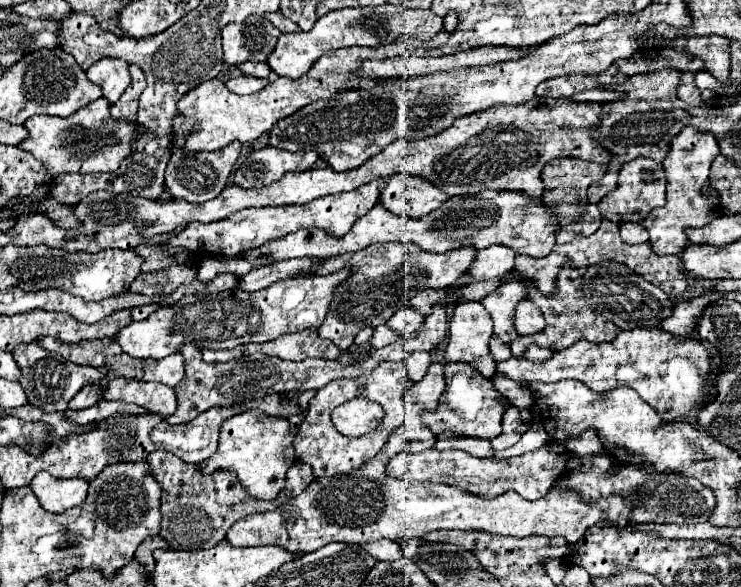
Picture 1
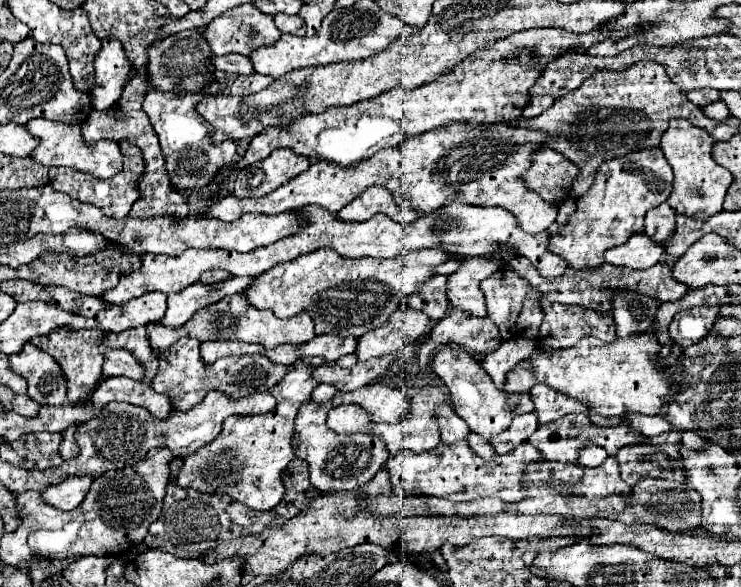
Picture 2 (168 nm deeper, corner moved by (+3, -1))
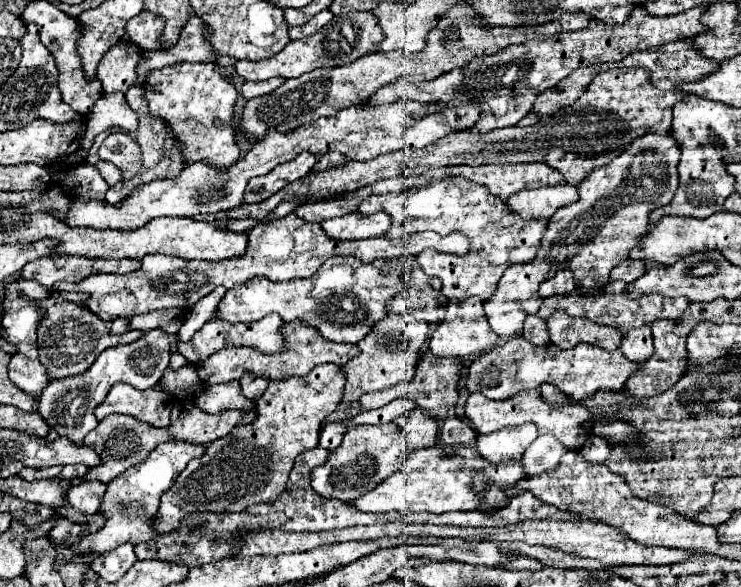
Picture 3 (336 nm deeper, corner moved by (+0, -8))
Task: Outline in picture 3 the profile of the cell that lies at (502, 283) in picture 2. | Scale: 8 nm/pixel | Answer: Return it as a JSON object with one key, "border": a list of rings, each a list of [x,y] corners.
{"border":[[[646,134],[634,138],[610,164],[586,174],[576,186],[580,200],[556,210],[548,220],[548,230],[534,262],[508,266],[496,292],[484,302],[484,312],[492,330],[502,338],[518,336],[528,312],[538,312],[543,303],[544,299],[538,296],[540,282],[552,278],[558,270],[572,270],[582,288],[602,290],[610,280],[612,268],[628,260],[628,250],[646,234],[650,212],[666,206],[674,198],[678,188],[678,162],[680,146],[670,134]]]}

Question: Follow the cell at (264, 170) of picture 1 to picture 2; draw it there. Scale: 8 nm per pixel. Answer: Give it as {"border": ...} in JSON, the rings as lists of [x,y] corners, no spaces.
{"border":[[[275,149],[267,159],[239,169],[233,193],[237,197],[263,197],[281,187],[287,179],[307,171],[309,165],[309,159],[303,155]]]}

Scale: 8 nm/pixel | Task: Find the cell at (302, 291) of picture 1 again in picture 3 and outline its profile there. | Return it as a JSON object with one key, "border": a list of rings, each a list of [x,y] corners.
{"border":[[[270,314],[258,322],[246,322],[246,324],[230,324],[230,322],[212,318],[194,334],[194,338],[190,342],[186,342],[186,344],[178,342],[178,350],[188,362],[192,362],[196,366],[200,366],[210,354],[214,354],[222,348],[232,348],[232,346],[250,346],[250,348],[258,348],[264,354],[274,354],[284,348],[282,334],[278,334],[280,326],[282,326],[282,318],[278,314]]]}

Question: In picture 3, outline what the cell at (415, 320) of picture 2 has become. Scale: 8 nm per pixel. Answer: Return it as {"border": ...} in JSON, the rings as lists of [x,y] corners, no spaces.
{"border":[[[388,312],[386,318],[376,322],[374,328],[358,342],[360,356],[342,366],[342,372],[346,376],[342,402],[350,404],[356,402],[366,392],[384,390],[398,382],[412,380],[420,350],[424,348],[428,338],[430,338],[430,326],[426,322],[416,322],[414,318],[410,318],[410,314]]]}

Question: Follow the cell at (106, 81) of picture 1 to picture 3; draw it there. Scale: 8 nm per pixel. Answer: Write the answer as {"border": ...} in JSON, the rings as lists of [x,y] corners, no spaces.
{"border":[[[120,40],[114,44],[98,64],[98,80],[102,82],[104,94],[126,92],[136,84],[138,74],[136,66],[142,58],[142,50],[138,50],[132,42]]]}

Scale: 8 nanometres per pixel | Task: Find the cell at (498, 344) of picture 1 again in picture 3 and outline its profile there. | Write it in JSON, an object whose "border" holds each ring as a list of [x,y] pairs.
{"border":[[[466,298],[466,300],[450,300],[446,308],[446,320],[438,324],[438,328],[432,334],[430,340],[430,350],[434,356],[460,356],[460,358],[474,358],[480,356],[482,352],[488,352],[498,344],[498,336],[490,328],[482,300],[480,298]]]}

